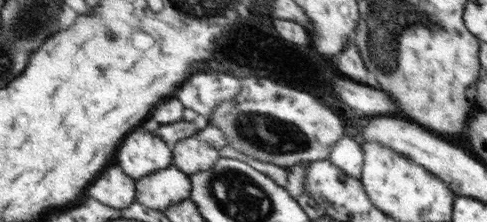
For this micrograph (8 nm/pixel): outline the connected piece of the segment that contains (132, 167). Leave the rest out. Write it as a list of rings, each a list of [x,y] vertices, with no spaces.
[[[142,126],[128,135],[121,147],[120,155],[118,155],[120,157],[120,166],[124,168],[128,175],[137,180],[149,177],[150,174],[174,164],[175,153],[173,148],[170,147],[170,143],[166,142],[157,131],[148,131]]]

